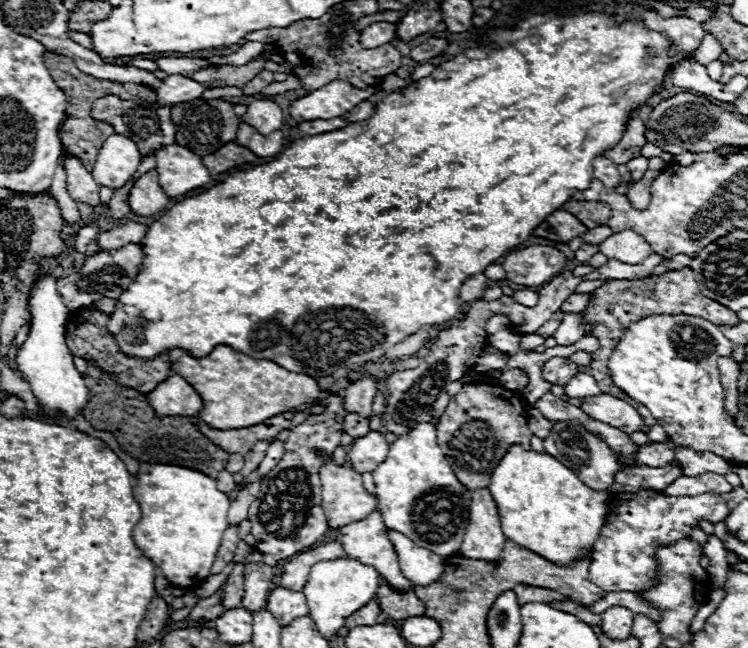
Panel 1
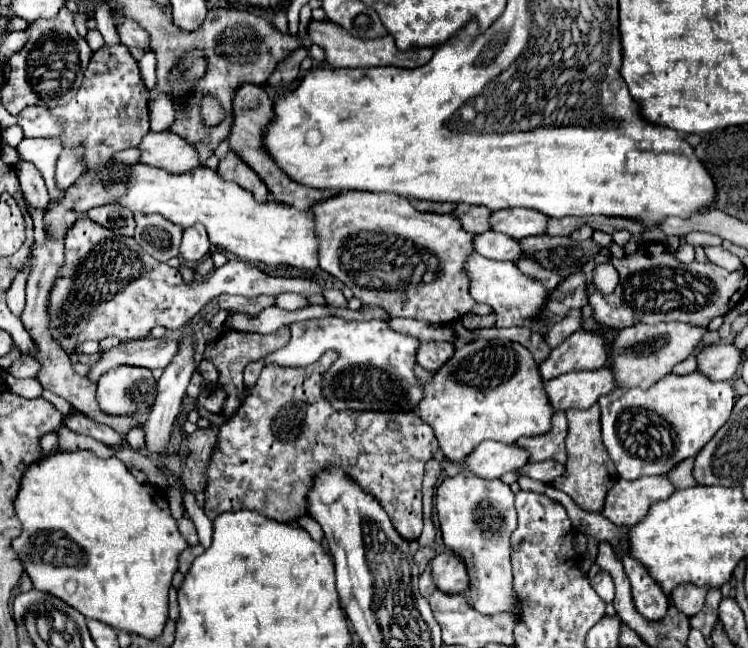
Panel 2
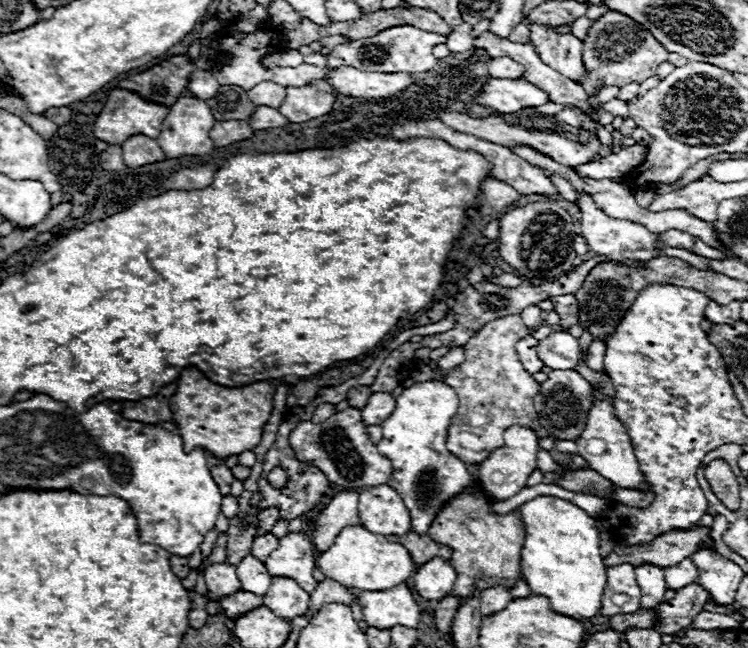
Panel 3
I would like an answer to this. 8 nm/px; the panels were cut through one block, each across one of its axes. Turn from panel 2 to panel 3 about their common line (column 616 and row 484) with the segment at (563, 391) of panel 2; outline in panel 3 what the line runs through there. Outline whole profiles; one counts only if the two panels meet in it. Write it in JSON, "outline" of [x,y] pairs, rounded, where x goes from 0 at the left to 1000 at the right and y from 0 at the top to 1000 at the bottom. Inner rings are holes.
{"outline":[[[511,747],[489,753],[479,762],[481,809],[500,824],[543,824],[548,818],[548,793],[527,753]]]}

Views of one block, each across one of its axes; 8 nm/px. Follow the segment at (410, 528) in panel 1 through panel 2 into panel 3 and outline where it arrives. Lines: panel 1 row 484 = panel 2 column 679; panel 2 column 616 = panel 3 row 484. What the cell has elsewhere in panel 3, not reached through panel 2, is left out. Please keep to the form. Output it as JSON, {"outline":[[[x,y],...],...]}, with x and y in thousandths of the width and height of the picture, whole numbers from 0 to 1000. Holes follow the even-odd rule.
{"outline":[[[572,586],[543,599],[529,614],[529,633],[511,651],[511,679],[505,682],[508,701],[519,704],[524,716],[521,747],[548,790],[551,821],[572,824],[578,802],[623,750],[634,744],[623,716],[596,694],[596,670],[604,642],[612,633],[612,611],[588,586]]]}

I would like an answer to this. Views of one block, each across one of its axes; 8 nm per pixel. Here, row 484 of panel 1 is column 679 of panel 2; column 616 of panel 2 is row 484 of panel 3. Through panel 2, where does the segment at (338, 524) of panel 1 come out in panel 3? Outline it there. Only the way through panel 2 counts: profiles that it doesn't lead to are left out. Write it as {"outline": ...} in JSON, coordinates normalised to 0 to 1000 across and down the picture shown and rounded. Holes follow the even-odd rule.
{"outline":[[[463,630],[460,636],[449,636],[430,654],[401,651],[388,667],[388,691],[393,694],[396,710],[406,710],[406,716],[417,716],[428,722],[439,741],[457,753],[495,753],[519,747],[524,719],[519,707],[508,704],[503,688],[492,679],[489,657],[484,654],[484,642],[479,630]]]}

